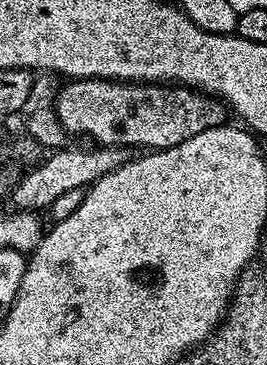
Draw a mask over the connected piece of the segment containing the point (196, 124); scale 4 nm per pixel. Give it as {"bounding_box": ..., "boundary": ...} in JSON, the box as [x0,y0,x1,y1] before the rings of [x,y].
{"bounding_box":[55,79,229,149],"boundary":[[[72,79],[55,92],[55,115],[68,136],[88,135],[92,144],[100,147],[130,147],[132,149],[162,149],[181,145],[205,129],[224,126],[229,108],[214,95],[205,95],[191,87],[157,83],[125,83],[114,79]]]}

